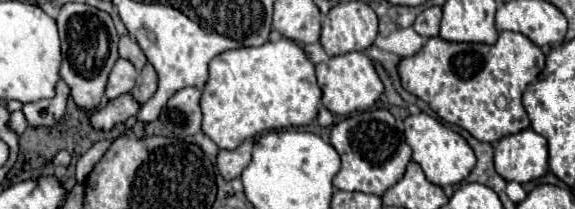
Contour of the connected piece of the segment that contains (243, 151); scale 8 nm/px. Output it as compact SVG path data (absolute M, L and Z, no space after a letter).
M245 140L237 150L221 150L217 156L217 168L225 180L239 178L241 172L249 166L251 162L251 148L253 140Z

